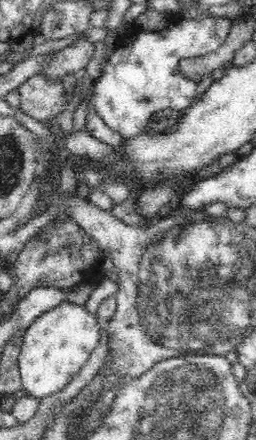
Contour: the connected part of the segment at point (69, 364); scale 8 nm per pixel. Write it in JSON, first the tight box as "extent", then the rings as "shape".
{"extent":[18,301,100,401],"shape":[[[64,301],[43,312],[25,329],[20,346],[18,364],[27,398],[37,401],[60,392],[82,370],[100,340],[97,315],[91,314],[84,305]]]}

